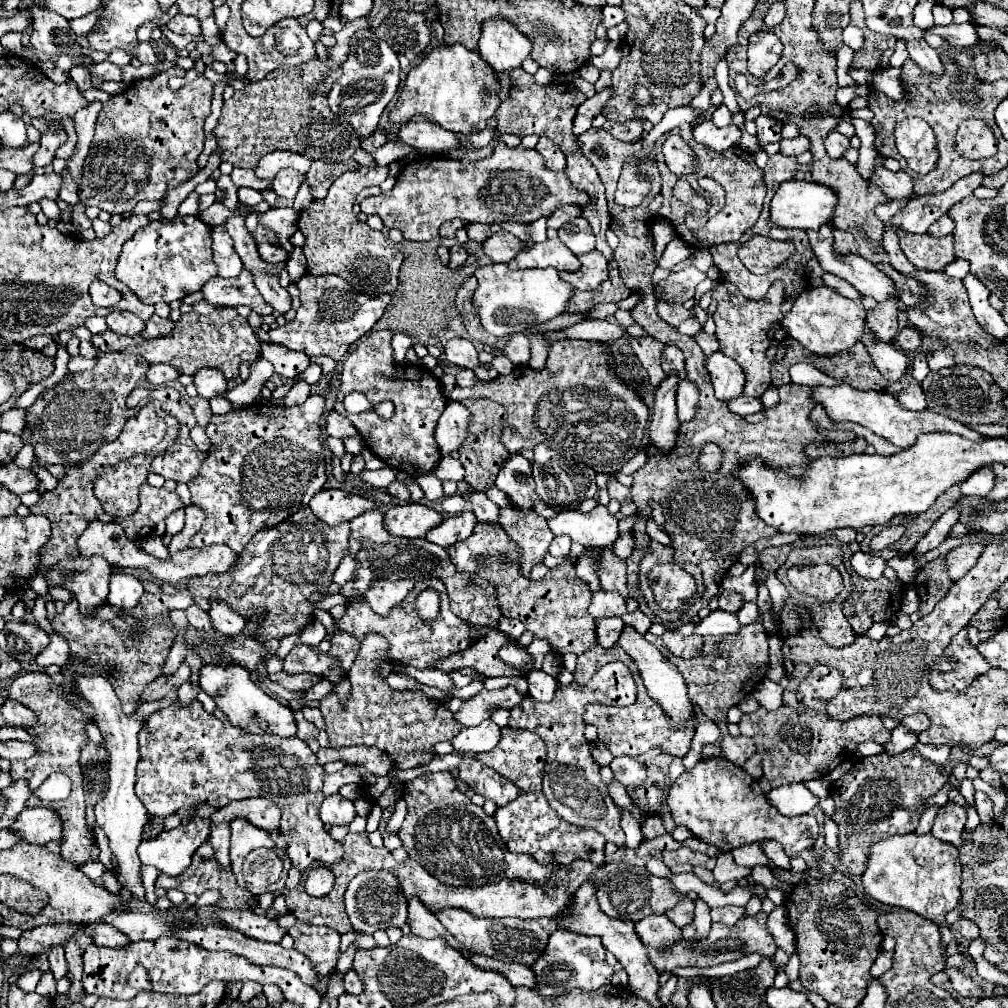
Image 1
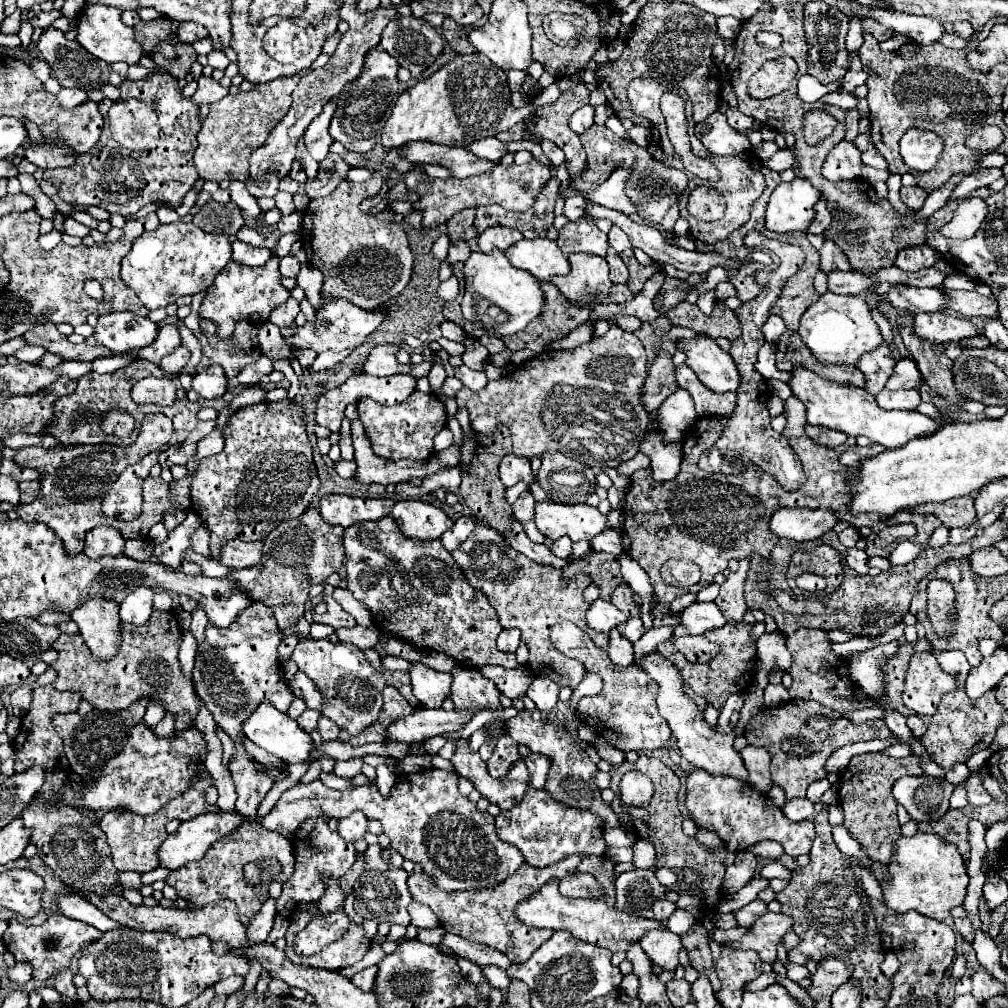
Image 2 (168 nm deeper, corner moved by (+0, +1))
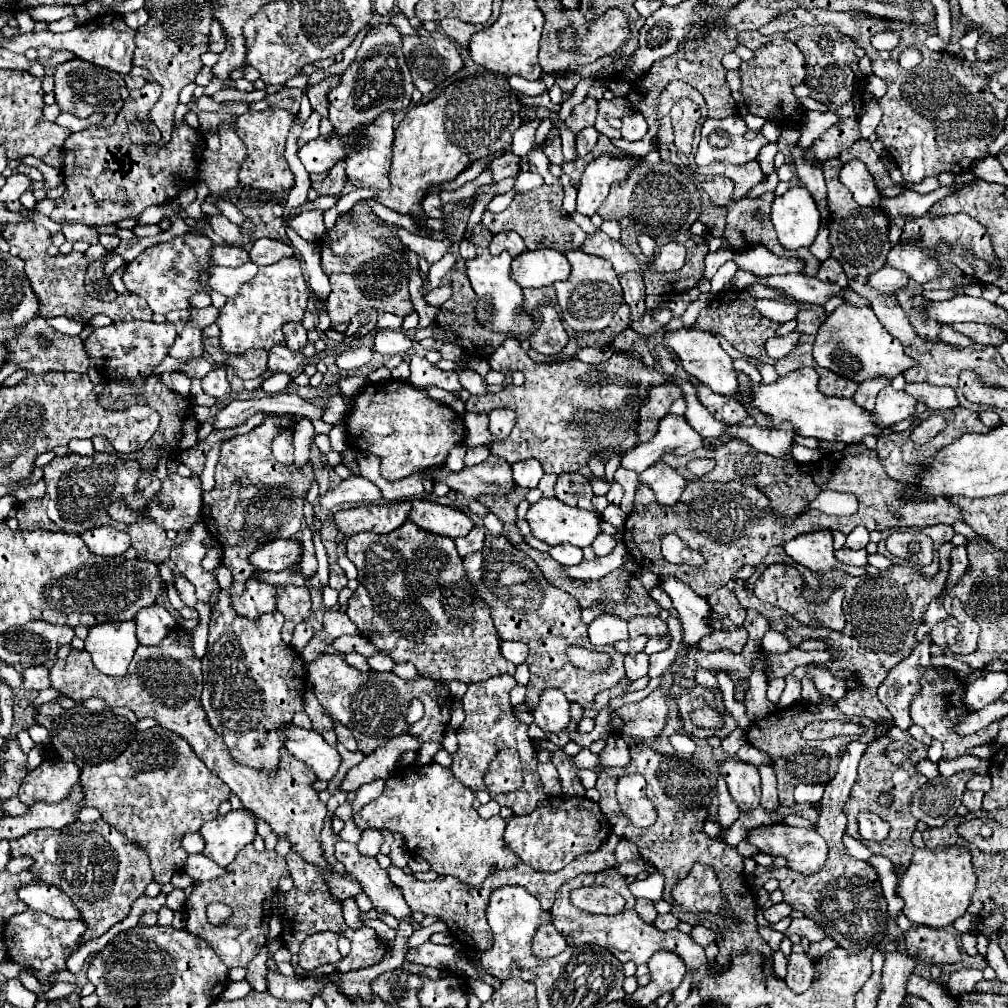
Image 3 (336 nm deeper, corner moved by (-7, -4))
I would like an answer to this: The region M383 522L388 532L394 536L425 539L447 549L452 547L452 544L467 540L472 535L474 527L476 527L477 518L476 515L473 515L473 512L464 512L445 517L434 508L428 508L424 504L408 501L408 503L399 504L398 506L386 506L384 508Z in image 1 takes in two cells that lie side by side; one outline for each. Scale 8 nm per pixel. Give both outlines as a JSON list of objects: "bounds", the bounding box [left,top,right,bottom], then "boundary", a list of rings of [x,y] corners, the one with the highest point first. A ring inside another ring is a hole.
[{"bounds":[384,501,445,539],"boundary":[[[413,501],[384,508],[384,526],[398,537],[425,539],[443,520],[445,516],[440,511]]]},{"bounds":[425,512,477,549],"boundary":[[[473,512],[449,515],[445,517],[440,526],[436,526],[436,528],[432,528],[431,532],[428,532],[425,540],[447,549],[452,547],[452,544],[467,540],[472,535],[476,523],[477,518]]]}]

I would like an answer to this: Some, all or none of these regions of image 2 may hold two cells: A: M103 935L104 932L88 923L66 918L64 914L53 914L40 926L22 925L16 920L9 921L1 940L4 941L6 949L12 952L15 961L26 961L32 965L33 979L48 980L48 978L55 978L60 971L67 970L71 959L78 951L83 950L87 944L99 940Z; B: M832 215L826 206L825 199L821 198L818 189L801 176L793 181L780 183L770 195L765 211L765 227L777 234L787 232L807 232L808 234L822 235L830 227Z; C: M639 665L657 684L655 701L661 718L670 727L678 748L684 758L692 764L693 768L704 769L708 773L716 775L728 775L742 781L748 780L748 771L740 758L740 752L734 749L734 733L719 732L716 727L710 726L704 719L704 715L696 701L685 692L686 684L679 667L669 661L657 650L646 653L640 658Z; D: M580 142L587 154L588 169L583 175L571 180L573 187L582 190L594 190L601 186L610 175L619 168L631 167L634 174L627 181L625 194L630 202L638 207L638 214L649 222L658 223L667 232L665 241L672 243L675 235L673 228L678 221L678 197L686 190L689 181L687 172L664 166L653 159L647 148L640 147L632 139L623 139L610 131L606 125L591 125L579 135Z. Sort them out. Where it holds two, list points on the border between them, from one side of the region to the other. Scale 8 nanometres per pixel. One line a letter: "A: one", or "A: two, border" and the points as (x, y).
A: one
B: two, border (820, 197), (815, 203), (814, 218), (807, 226), (807, 231)
C: one
D: one

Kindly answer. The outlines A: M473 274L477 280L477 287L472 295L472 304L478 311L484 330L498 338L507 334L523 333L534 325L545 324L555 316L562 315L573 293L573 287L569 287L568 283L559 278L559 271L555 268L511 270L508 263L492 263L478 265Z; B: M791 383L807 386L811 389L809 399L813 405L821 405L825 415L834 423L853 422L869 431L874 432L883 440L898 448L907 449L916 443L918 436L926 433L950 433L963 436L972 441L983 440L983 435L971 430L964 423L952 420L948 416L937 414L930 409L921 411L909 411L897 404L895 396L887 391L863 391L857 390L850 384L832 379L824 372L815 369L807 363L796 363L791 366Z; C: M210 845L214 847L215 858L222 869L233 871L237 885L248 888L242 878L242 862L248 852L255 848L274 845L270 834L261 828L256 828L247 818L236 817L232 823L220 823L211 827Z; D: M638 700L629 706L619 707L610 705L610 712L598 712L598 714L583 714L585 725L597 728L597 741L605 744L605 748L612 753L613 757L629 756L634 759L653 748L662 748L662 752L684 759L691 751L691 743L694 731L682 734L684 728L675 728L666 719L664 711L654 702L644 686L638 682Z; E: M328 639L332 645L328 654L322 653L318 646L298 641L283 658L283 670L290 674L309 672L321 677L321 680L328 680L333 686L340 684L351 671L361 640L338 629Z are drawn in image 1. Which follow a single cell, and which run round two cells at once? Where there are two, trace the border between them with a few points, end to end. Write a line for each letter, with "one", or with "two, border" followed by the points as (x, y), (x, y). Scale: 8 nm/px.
A: one
B: two, border (842, 383), (831, 386), (815, 385), (811, 389)
C: two, border (231, 823), (228, 841), (230, 869)
D: one
E: two, border (329, 653), (338, 663), (348, 672)

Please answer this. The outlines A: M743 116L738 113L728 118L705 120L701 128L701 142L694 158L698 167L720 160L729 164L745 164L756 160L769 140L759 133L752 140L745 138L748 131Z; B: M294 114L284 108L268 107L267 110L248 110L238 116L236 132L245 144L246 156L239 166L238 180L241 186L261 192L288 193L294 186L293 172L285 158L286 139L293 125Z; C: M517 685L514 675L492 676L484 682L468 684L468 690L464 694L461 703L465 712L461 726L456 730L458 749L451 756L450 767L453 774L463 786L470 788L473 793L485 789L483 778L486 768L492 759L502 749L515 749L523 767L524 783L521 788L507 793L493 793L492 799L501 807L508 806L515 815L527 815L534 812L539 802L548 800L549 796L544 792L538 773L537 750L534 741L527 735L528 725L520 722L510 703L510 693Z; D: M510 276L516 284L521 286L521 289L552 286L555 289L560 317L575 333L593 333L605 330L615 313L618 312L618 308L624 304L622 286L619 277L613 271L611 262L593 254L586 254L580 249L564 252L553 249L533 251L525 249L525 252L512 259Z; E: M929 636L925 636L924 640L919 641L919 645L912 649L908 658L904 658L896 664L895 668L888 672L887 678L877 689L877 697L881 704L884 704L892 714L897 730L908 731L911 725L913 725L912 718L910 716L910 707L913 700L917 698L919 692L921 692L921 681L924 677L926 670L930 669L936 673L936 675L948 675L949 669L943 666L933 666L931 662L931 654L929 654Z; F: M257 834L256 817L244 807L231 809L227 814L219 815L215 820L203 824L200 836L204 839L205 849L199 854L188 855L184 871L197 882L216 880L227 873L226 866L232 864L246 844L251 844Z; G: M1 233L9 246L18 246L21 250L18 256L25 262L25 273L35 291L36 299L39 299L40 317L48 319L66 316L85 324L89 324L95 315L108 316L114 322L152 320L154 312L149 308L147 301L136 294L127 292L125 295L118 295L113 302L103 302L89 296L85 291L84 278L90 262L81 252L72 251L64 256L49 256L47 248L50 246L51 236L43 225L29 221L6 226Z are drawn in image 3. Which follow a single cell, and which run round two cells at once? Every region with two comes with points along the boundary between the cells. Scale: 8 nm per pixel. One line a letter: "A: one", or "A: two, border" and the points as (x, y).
A: one
B: one
C: one
D: two, border (562, 252), (567, 260), (570, 271), (565, 279), (555, 281), (552, 285)
E: one
F: two, border (202, 853), (214, 861), (225, 867)
G: one

